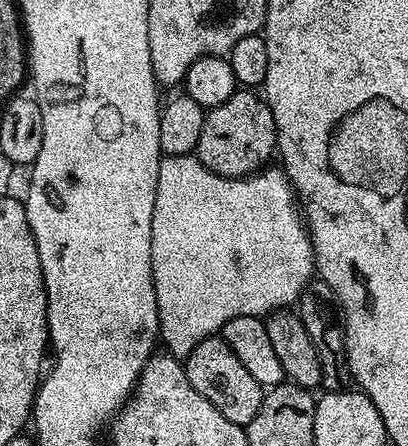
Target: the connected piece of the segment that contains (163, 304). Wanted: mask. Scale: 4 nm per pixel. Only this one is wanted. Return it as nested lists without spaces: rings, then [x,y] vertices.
[[[163,156],[160,175],[156,179],[156,207],[152,211],[152,279],[156,287],[156,303],[160,315],[160,341],[165,352],[171,357],[186,358],[204,339],[221,334],[228,319],[240,319],[240,315],[265,318],[271,313],[297,306],[315,273],[314,248],[310,242],[310,232],[306,229],[306,222],[300,212],[294,188],[286,178],[285,169],[267,167],[257,173],[251,173],[249,177],[221,177],[208,171],[208,167],[204,167],[204,163],[200,163],[197,156]]]

